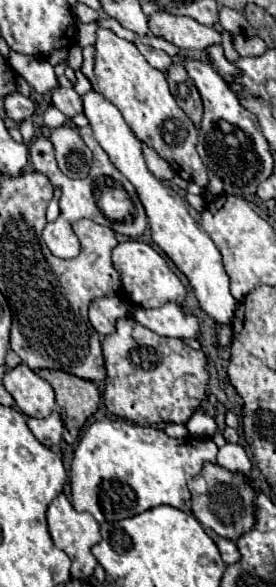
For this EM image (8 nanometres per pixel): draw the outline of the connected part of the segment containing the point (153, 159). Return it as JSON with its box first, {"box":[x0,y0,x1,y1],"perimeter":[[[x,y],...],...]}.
{"box":[142,145,174,181],"perimeter":[[[142,145],[142,151],[144,151],[144,159],[146,159],[148,169],[150,169],[158,179],[162,179],[162,181],[170,181],[170,179],[174,177],[170,165],[168,165],[168,163],[166,163],[154,149],[150,149],[148,145]]]}

